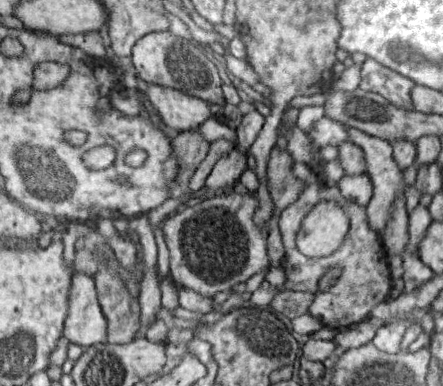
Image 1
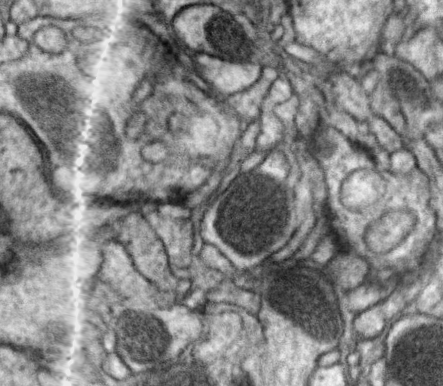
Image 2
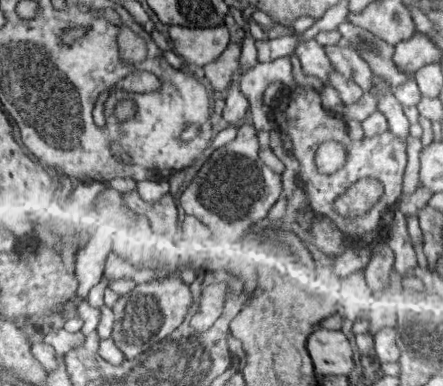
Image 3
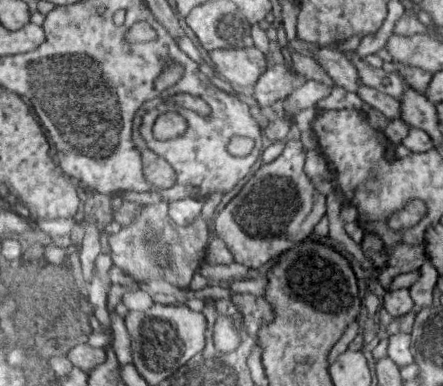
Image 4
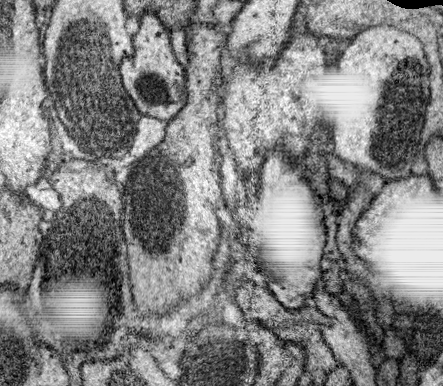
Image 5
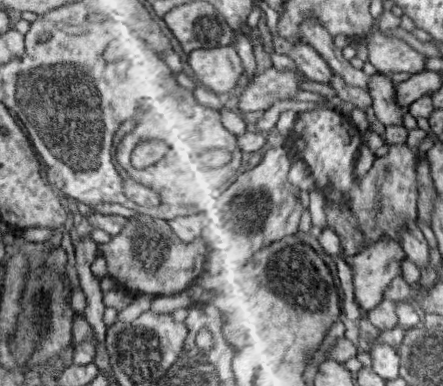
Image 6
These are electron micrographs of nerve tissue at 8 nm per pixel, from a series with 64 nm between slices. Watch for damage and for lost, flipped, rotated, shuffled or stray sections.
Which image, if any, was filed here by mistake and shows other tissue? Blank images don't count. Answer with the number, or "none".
5

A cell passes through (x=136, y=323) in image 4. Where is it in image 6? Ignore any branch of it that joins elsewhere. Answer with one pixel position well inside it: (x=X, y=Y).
(x=142, y=355)

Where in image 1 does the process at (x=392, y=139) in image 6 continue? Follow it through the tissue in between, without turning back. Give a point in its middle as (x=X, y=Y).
(x=357, y=188)

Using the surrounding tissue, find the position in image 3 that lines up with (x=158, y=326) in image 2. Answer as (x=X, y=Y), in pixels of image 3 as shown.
(x=156, y=306)

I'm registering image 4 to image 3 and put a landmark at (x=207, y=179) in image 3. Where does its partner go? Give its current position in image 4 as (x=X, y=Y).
(x=245, y=199)

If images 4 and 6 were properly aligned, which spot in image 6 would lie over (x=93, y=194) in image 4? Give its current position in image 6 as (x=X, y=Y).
(x=84, y=207)

